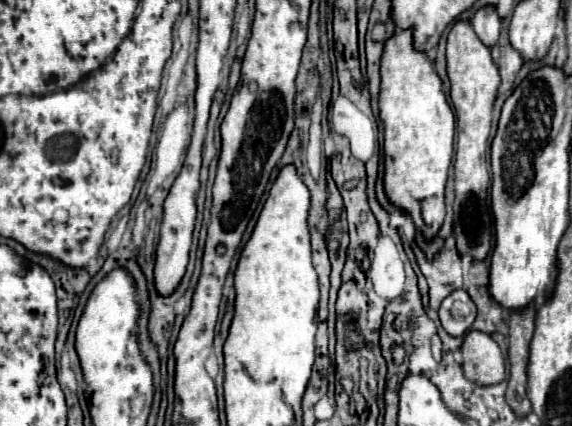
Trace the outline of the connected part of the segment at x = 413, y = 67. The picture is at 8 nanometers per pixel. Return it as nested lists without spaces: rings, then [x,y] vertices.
[[[400,29],[384,41],[380,77],[386,195],[412,215],[426,239],[432,239],[444,221],[444,187],[454,155],[454,113],[434,61],[414,47],[412,29]]]

